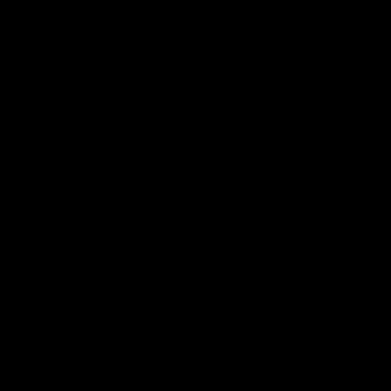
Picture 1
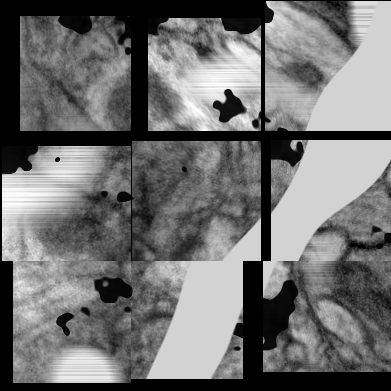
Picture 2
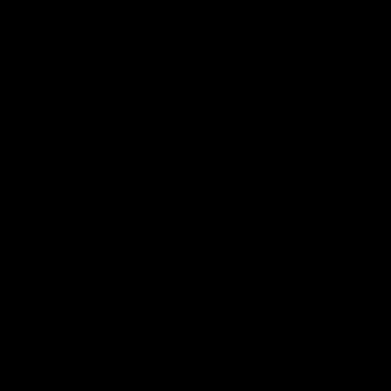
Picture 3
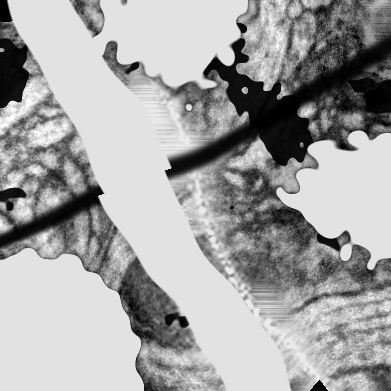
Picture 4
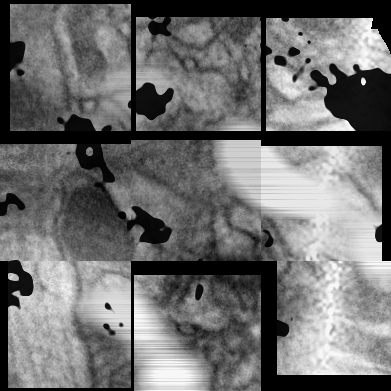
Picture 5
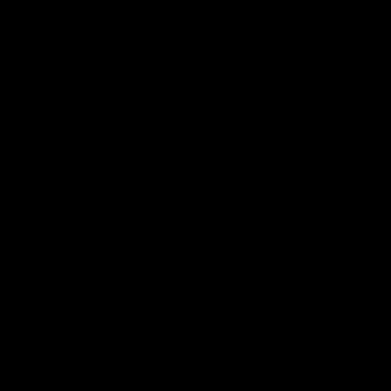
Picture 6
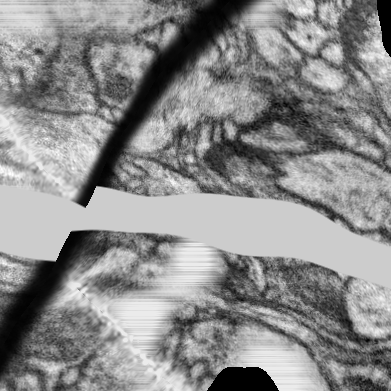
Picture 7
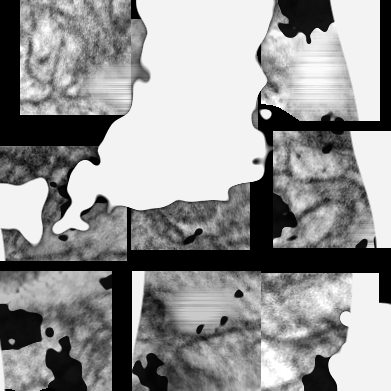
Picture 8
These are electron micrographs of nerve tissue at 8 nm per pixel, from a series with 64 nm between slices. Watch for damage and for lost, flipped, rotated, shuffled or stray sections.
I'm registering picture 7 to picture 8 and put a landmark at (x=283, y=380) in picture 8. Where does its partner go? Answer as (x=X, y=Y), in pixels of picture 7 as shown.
(x=299, y=191)

